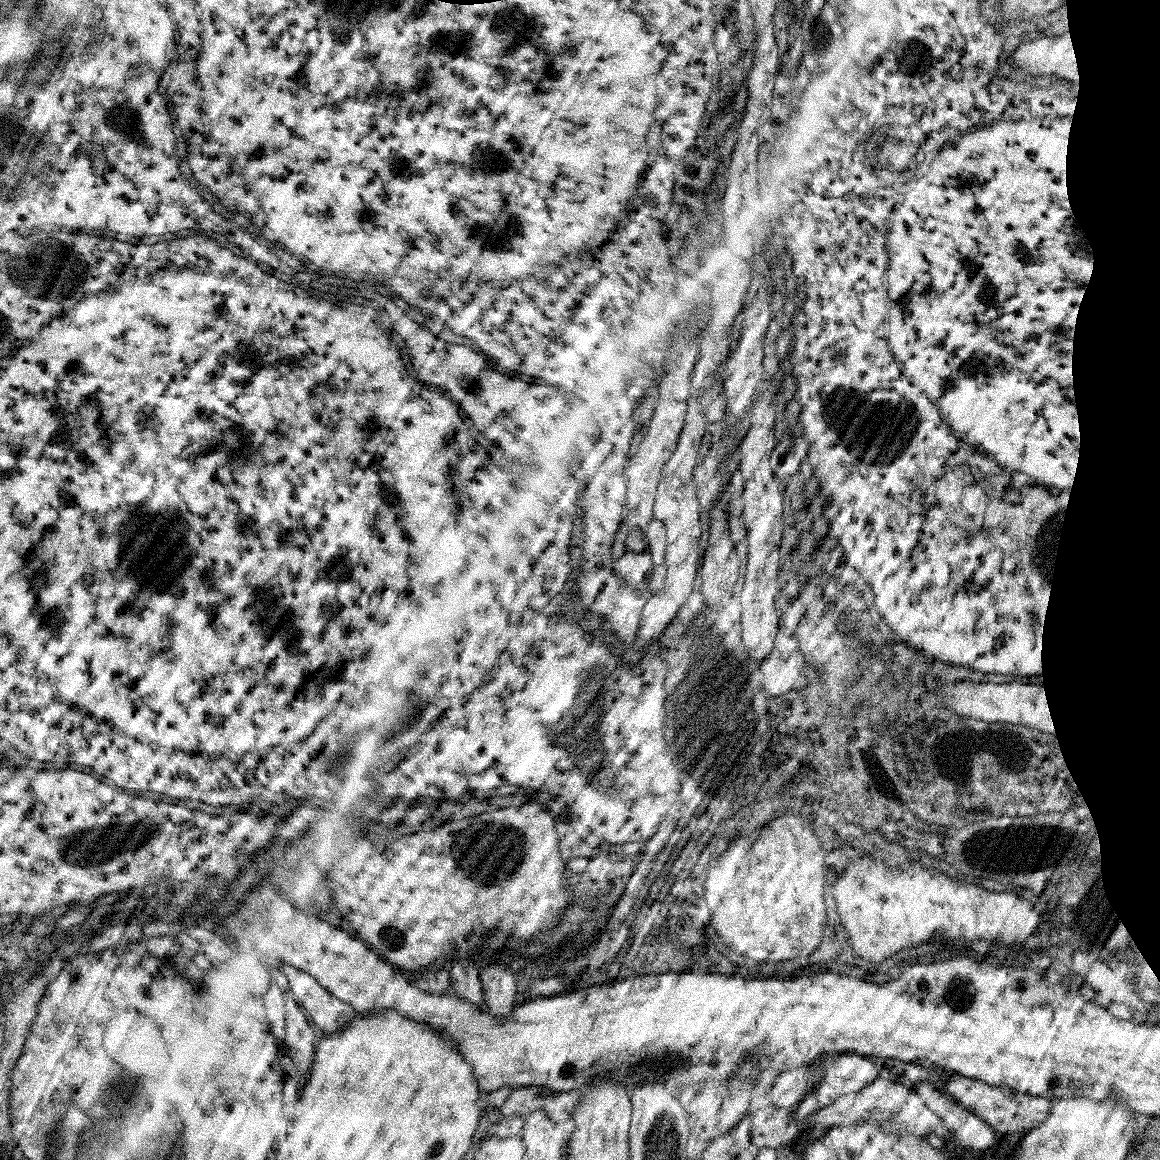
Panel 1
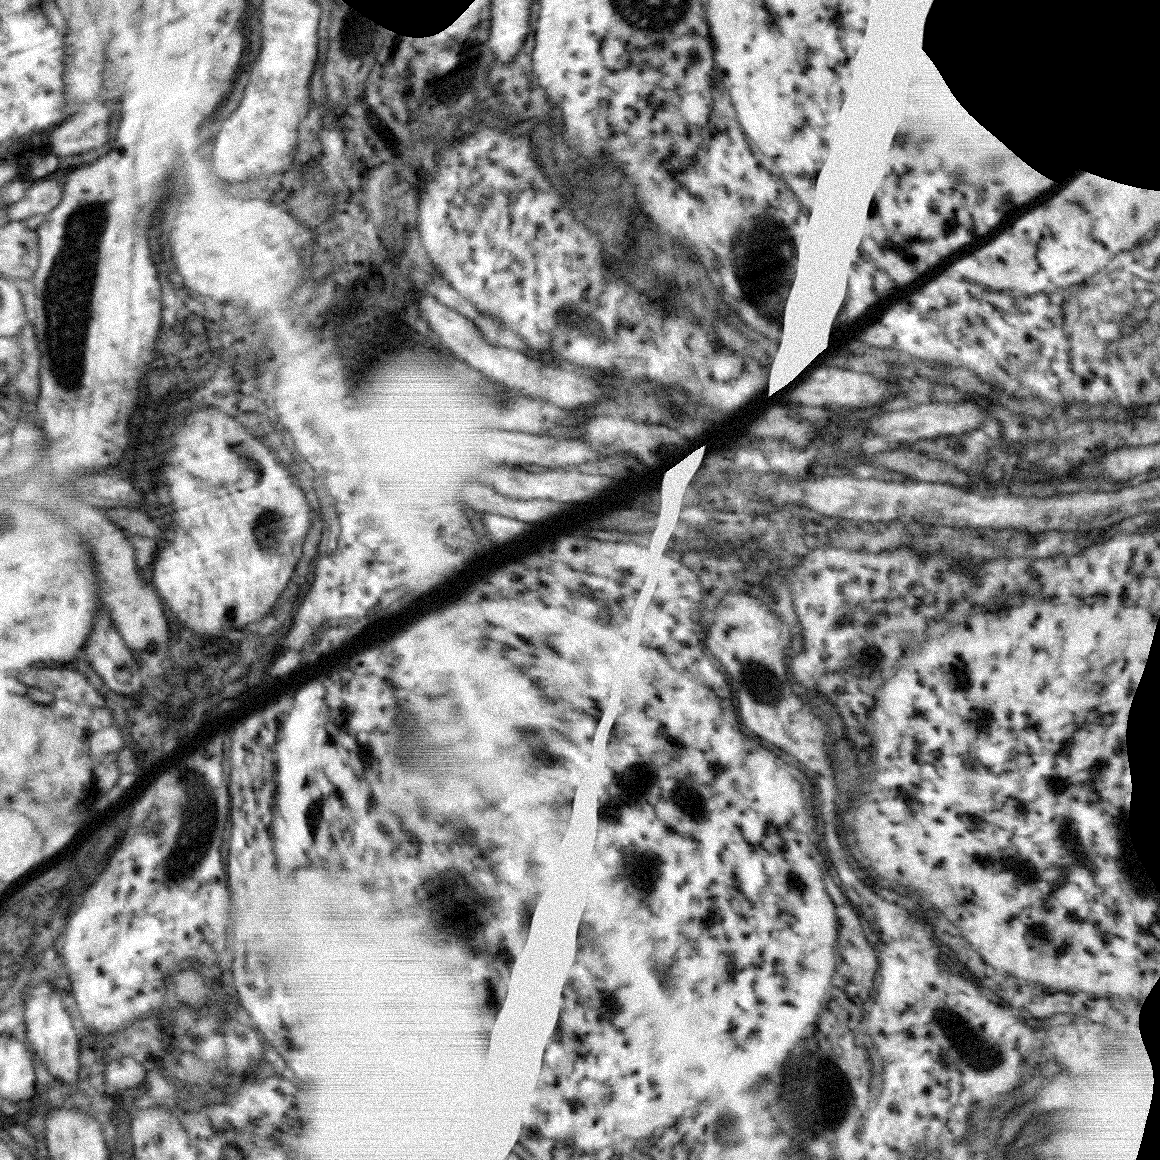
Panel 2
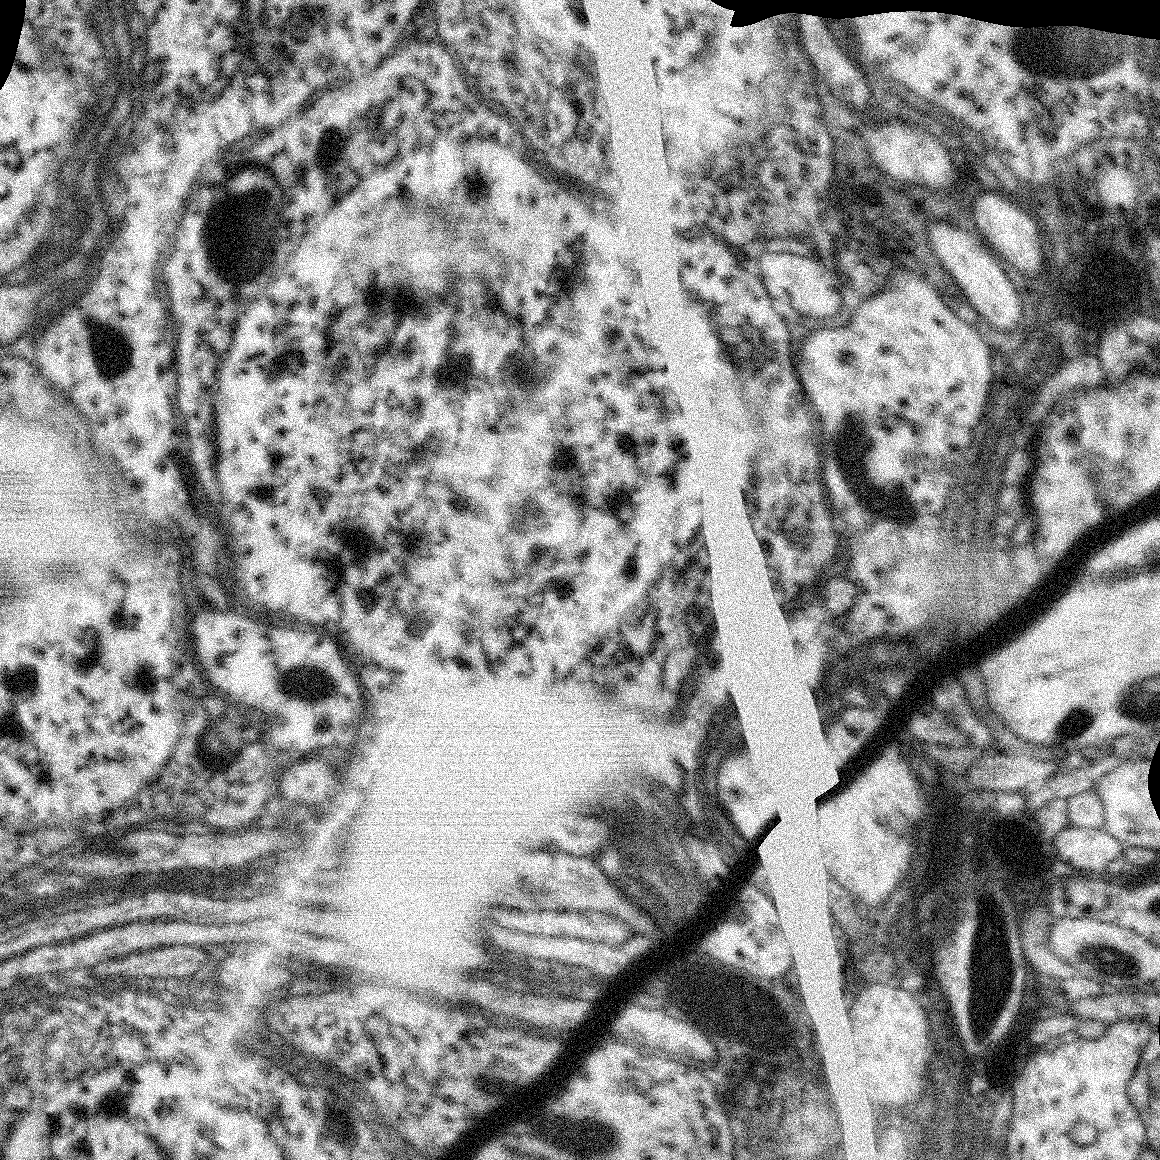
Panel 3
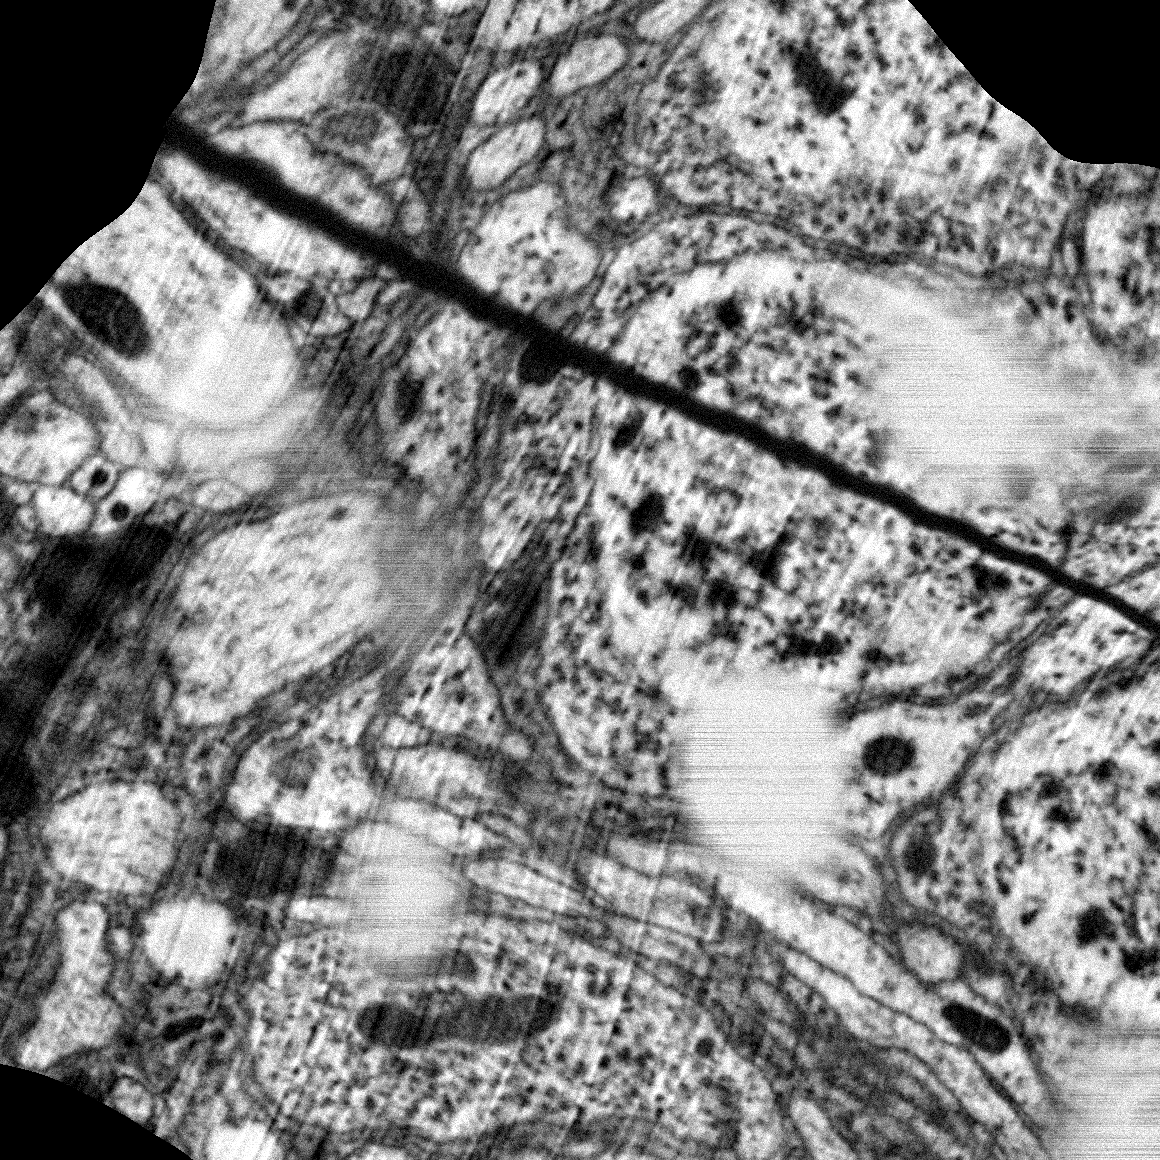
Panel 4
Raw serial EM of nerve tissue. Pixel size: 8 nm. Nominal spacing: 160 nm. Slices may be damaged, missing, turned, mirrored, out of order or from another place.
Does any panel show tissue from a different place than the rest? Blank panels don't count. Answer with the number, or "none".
none

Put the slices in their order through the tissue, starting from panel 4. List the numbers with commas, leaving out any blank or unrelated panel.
4, 3, 2, 1

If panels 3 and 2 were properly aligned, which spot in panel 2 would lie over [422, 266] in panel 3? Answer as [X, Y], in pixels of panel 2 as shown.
[638, 1035]

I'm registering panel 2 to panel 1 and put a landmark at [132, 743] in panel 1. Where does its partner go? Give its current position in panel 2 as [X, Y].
[271, 872]

